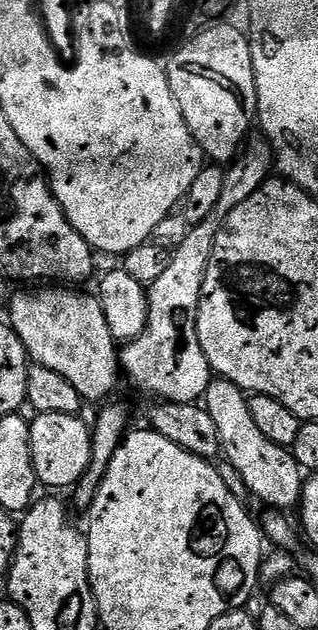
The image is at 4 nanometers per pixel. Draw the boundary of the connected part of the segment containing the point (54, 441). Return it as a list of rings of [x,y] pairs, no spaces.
[[[39,413],[29,421],[31,431],[31,459],[35,475],[46,490],[72,490],[87,471],[92,457],[93,434],[90,426],[81,422],[80,416],[72,417],[62,413]]]

